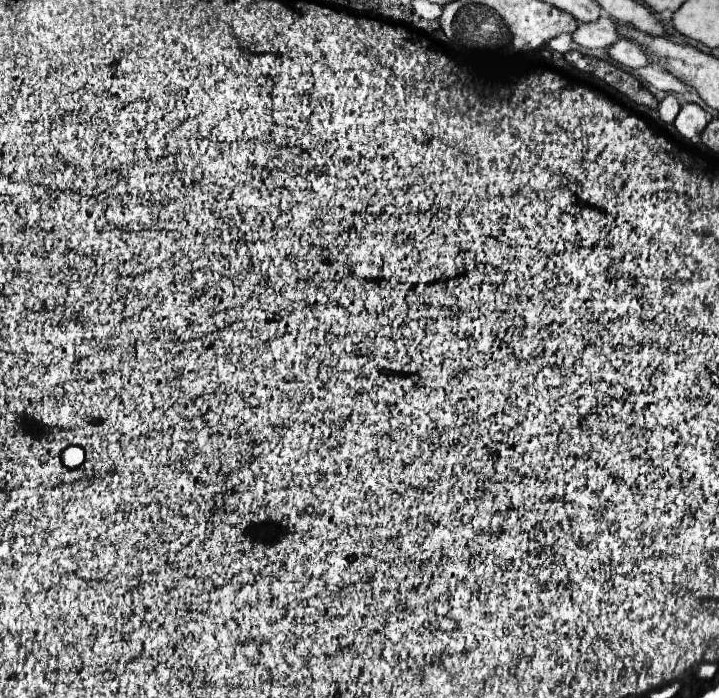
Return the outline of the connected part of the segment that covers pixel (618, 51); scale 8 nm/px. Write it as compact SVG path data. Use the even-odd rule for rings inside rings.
M624 39L614 43L608 49L608 55L614 61L618 61L626 67L632 67L632 69L638 69L638 67L644 67L644 65L652 63L652 61L648 61L648 57L644 57L644 53L640 53L640 45L632 45L632 41L624 41Z

